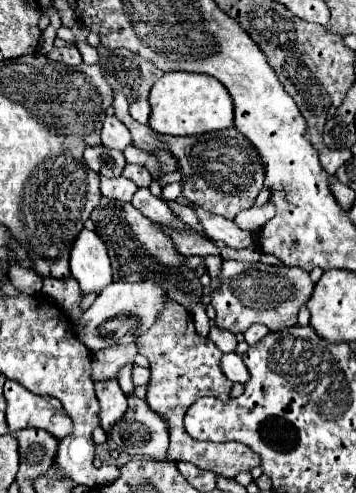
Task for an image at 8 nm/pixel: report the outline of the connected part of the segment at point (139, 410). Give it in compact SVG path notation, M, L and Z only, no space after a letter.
M129 396L129 410L111 432L111 440L131 456L149 456L167 460L169 432L165 422L149 410L145 400Z

